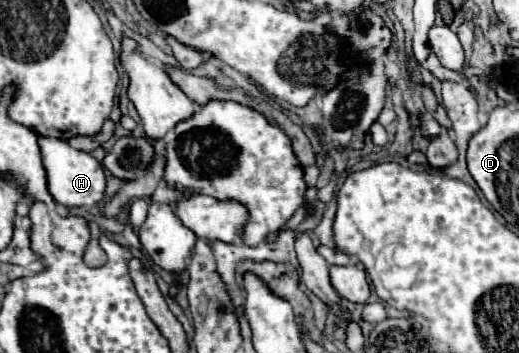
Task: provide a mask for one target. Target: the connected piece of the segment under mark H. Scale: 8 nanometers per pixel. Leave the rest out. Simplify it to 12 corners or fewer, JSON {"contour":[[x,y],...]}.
{"contour":[[40,137],[48,189],[64,207],[104,199],[104,167],[68,141]]}

